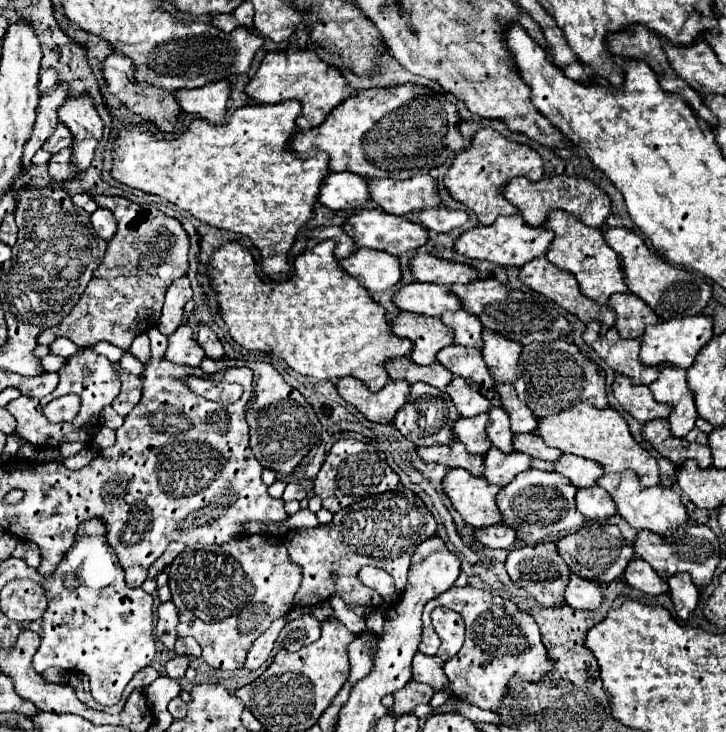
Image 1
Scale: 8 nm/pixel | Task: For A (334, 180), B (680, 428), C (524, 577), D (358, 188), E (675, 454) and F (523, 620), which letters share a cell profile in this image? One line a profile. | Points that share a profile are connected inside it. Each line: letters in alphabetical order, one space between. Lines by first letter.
A D
B
C
E
F

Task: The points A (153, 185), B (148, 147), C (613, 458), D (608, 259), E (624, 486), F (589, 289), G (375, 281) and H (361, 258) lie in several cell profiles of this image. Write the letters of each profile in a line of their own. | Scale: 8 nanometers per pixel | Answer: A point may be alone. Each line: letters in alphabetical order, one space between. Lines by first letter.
A B
C
D F
E
G H

